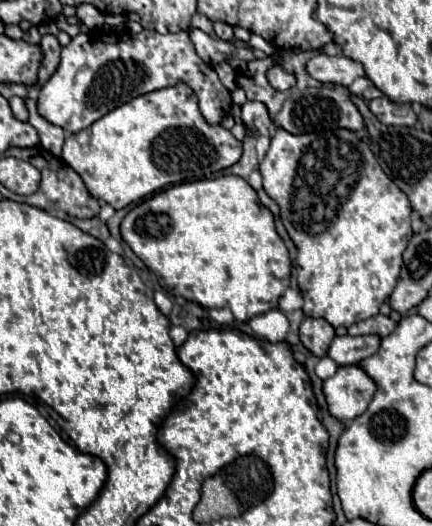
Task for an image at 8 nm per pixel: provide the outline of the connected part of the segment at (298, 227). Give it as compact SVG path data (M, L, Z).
M280 129L276 131L276 135L272 137L272 143L270 143L270 149L268 153L264 155L262 163L260 163L260 173L262 173L262 181L264 181L264 189L266 193L280 205L280 217L282 217L282 223L286 227L286 231L290 233L296 249L298 249L298 259L296 259L296 279L298 279L298 287L304 291L304 313L306 317L322 317L326 319L332 327L350 327L358 321L364 321L372 315L378 313L382 301L386 301L392 293L392 289L396 287L396 281L398 281L398 269L402 267L402 253L412 237L412 227L410 227L410 201L406 197L404 191L398 189L398 185L380 169L374 153L370 151L368 143L358 139L354 131L348 131L348 129L334 129L334 135L330 133L302 133L302 135L292 135L288 133L286 129Z

